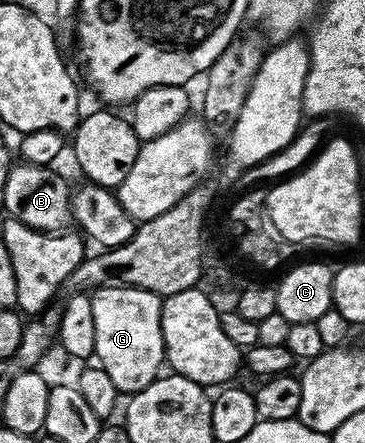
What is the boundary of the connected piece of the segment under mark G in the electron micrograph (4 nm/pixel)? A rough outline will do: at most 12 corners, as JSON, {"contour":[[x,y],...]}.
{"contour":[[90,294],[95,357],[120,394],[165,365],[159,295]]}

